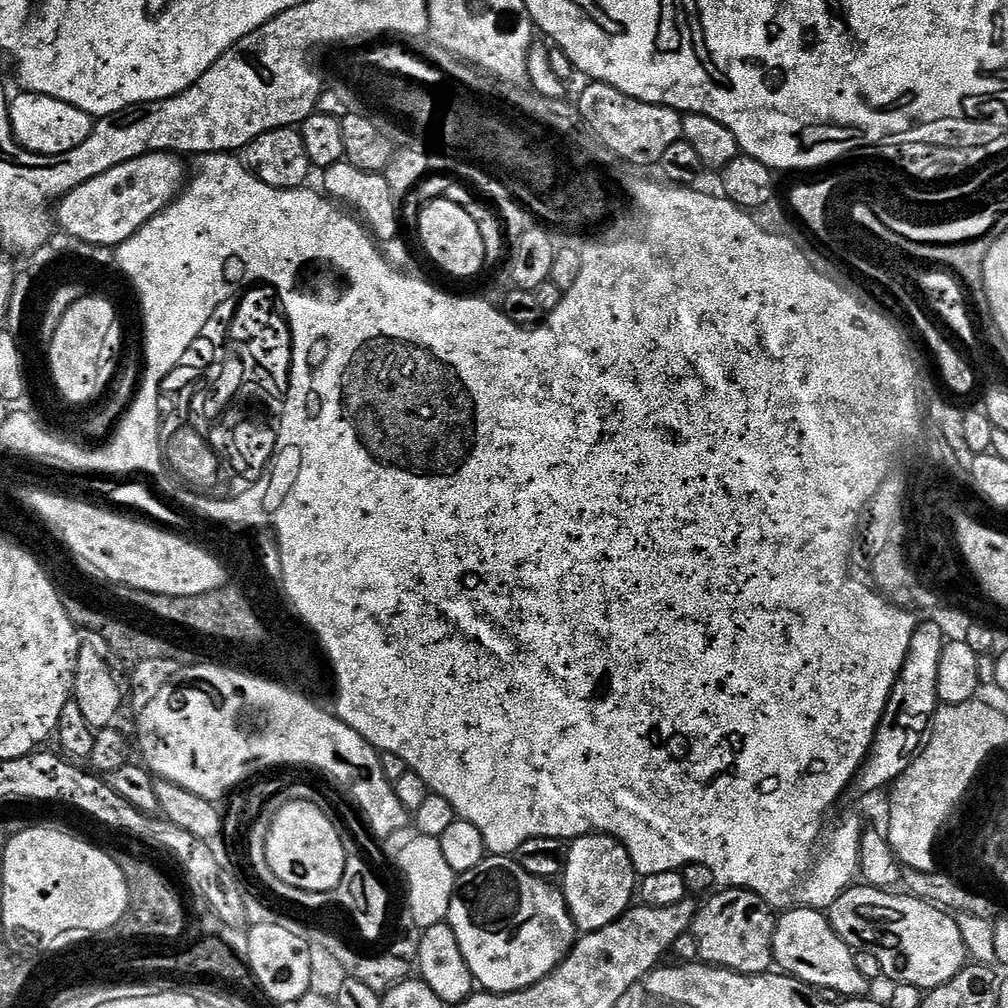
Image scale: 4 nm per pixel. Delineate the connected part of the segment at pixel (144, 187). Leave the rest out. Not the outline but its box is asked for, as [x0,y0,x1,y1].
[54,152,186,249]

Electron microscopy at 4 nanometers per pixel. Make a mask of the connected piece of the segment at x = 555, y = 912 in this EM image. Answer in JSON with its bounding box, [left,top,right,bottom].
[446,854,578,992]

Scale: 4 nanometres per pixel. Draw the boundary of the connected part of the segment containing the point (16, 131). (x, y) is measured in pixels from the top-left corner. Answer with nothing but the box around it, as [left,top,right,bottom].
[8,90,94,156]

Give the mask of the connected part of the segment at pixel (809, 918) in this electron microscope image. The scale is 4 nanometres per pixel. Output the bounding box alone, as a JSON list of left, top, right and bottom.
[772,908,870,998]

